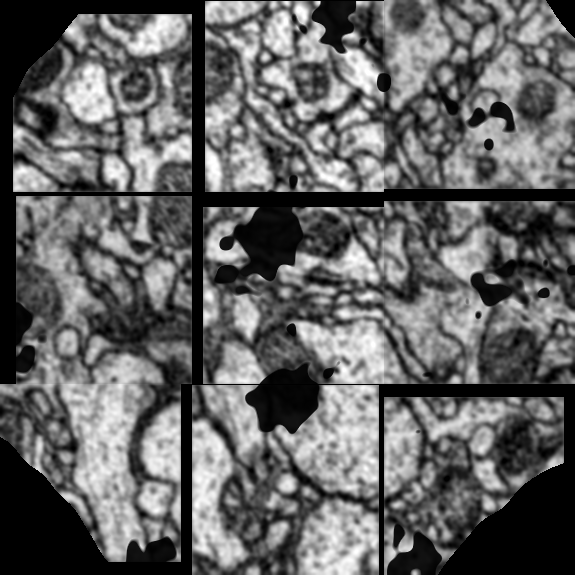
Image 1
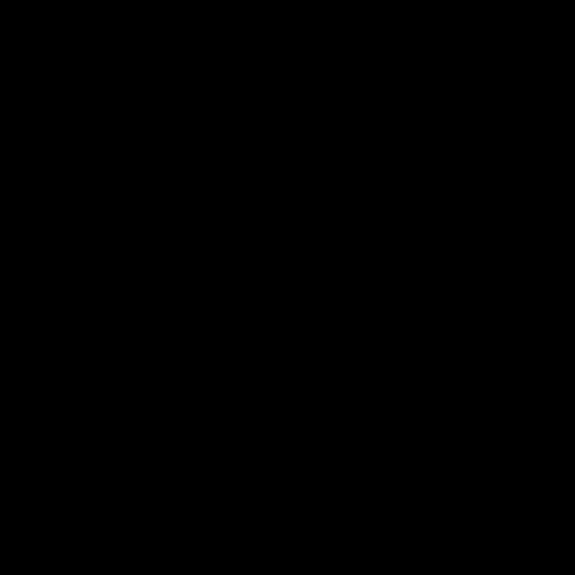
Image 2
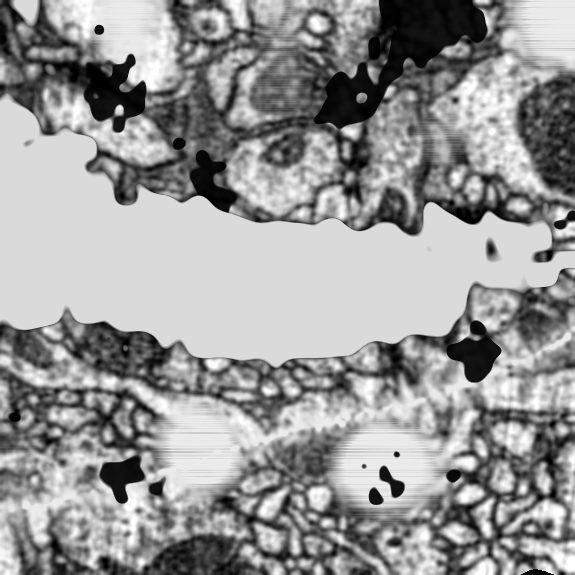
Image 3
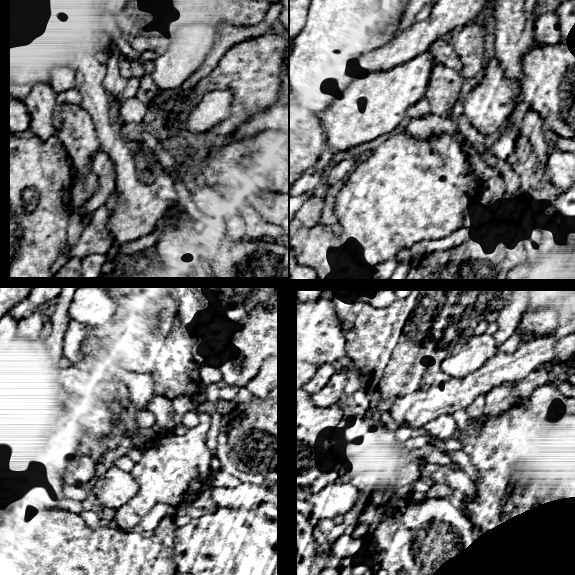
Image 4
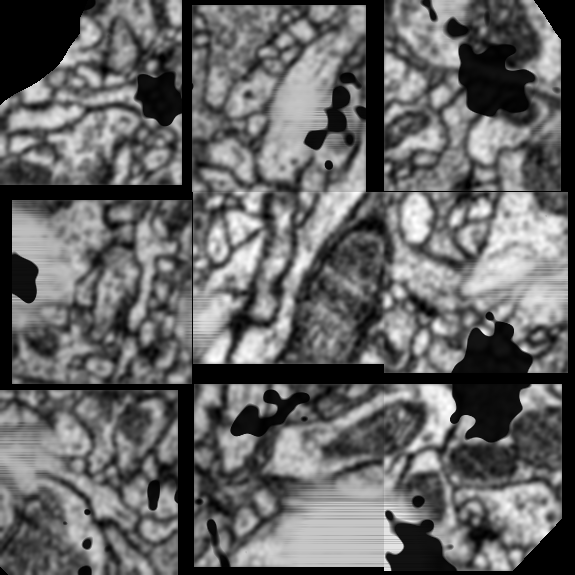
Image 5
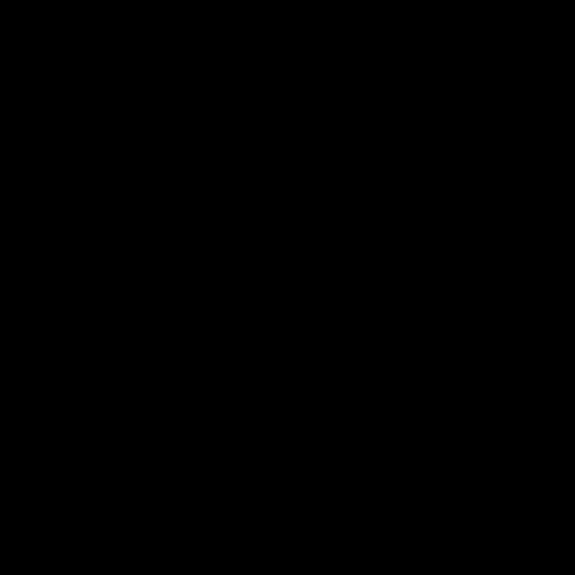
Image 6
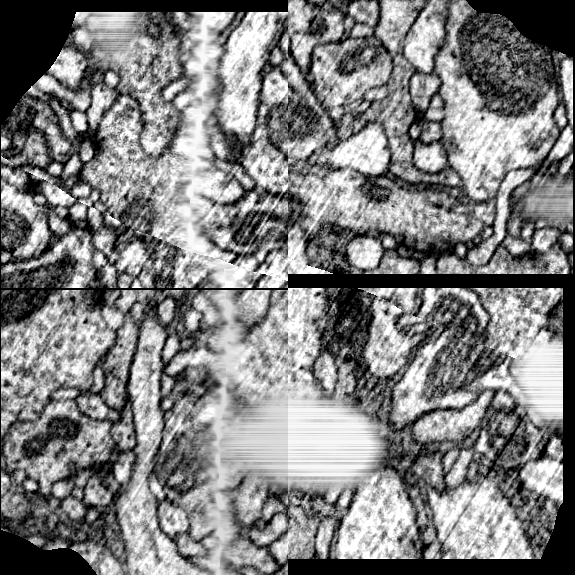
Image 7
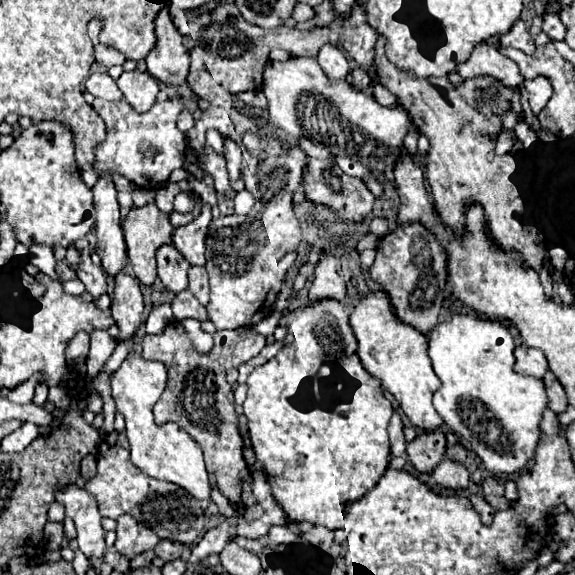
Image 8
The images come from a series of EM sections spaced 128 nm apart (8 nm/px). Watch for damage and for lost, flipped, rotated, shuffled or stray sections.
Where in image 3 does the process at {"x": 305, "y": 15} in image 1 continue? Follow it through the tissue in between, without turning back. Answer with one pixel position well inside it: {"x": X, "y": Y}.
{"x": 503, "y": 479}

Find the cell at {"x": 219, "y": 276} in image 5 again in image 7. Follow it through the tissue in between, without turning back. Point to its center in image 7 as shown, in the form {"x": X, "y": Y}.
{"x": 253, "y": 307}

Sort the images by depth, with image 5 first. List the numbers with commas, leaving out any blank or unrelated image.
5, 7, 3, 4, 8, 1

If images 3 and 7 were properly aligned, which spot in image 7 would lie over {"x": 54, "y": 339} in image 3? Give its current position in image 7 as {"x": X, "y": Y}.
{"x": 164, "y": 513}

